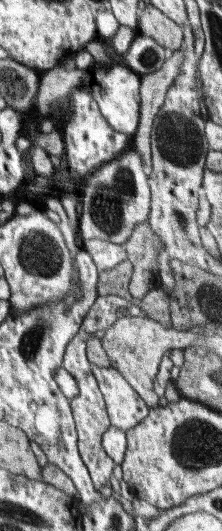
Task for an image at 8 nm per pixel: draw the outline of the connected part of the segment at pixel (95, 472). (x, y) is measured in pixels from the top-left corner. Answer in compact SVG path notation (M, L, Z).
M80 335L71 340L69 348L66 350L62 368L67 370L78 383L79 393L73 399L69 399L73 409L74 421L77 423L78 450L82 460L90 470L90 476L93 479L95 488L100 490L109 481L116 463L107 455L102 446L102 435L110 426L110 417L106 410L106 401L86 357L86 342L83 342L82 338L83 335Z

